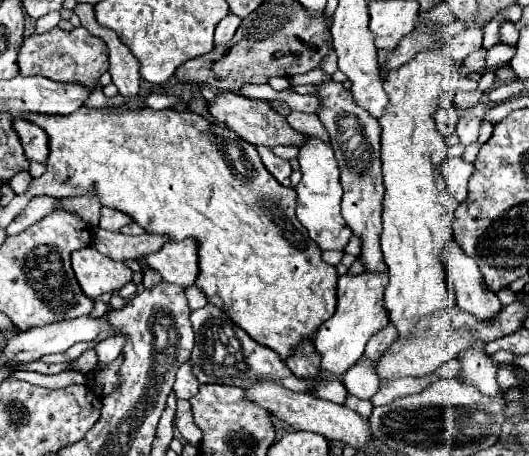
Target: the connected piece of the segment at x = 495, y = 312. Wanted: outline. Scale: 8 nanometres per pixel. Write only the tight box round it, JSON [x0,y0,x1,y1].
[443,242,503,320]

